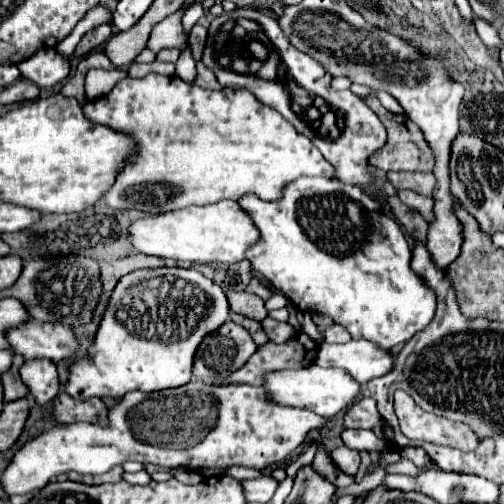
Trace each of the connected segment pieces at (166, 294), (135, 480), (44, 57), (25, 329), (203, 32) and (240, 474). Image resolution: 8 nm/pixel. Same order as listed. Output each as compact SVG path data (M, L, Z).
M141 268L141 270L133 270L125 276L119 278L111 298L109 298L109 304L103 312L103 320L99 322L99 328L97 328L97 334L93 338L93 344L87 348L87 354L77 358L71 368L69 368L69 380L65 382L65 392L73 398L73 400L87 400L91 396L97 396L97 398L113 398L113 400L119 400L123 398L127 392L133 392L133 390L143 390L143 392L157 392L157 390L167 390L167 388L177 388L177 386L185 386L189 382L189 374L191 374L191 366L193 366L193 356L195 356L195 350L199 346L199 342L203 340L205 334L209 334L211 330L215 330L217 326L221 326L225 320L229 318L229 306L227 306L227 298L223 294L223 290L209 278L205 278L201 272L197 272L195 268Z
M139 470L139 472L123 472L123 480L129 482L129 484L147 484L151 478L147 474L146 470Z
M53 48L37 50L31 58L17 64L21 74L41 88L51 88L69 76L69 58Z
M25 320L21 326L9 328L5 338L15 354L21 354L25 360L43 356L53 362L69 358L75 348L75 336L69 328L53 322Z
M195 24L189 32L189 48L191 48L191 54L195 60L201 58L201 52L203 52L203 46L205 46L205 38L207 38L207 28L203 28L201 24Z
M231 466L225 470L225 476L237 478L237 480L245 480L245 478L257 478L261 472L253 470L253 468L243 468L243 466Z

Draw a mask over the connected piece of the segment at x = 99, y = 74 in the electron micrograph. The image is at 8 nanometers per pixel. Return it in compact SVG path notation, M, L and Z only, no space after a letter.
M89 70L85 78L85 94L87 100L101 98L103 94L109 94L111 88L127 76L127 70Z

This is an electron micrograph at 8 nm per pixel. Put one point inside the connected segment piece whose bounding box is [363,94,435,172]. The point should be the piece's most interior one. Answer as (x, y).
(406, 149)

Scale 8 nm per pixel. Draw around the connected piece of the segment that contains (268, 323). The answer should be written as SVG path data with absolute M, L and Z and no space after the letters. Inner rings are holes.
M271 318L263 320L263 330L265 330L268 339L276 344L287 342L295 334L293 326L289 326L288 322L277 322Z

